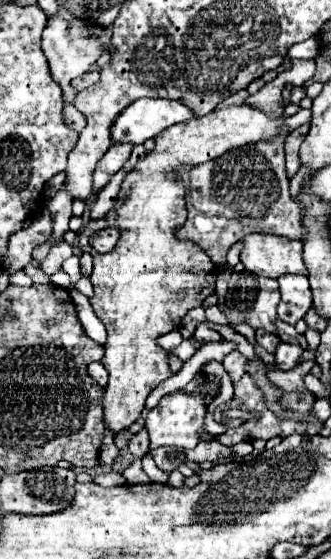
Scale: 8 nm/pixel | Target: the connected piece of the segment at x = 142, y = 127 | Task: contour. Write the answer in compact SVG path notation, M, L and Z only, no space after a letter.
M142 97L130 103L112 123L110 133L116 143L140 145L156 137L162 129L192 119L192 111L178 101Z

